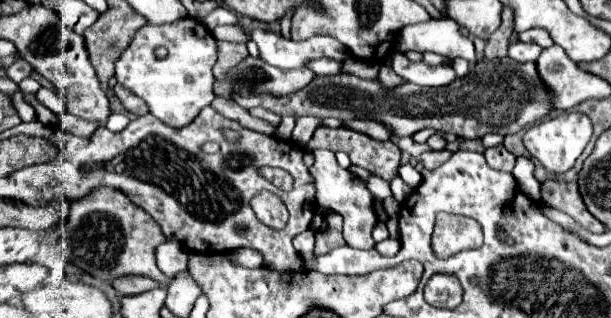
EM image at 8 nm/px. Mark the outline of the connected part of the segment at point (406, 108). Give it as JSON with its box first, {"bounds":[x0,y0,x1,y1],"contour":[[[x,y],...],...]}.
{"bounds":[235,58,553,140],"contour":[[[479,58],[477,64],[469,70],[465,78],[453,80],[449,86],[441,88],[423,88],[417,84],[399,84],[393,88],[383,86],[379,80],[361,80],[351,74],[339,74],[339,76],[317,76],[309,86],[303,90],[293,92],[291,96],[235,96],[235,102],[243,108],[263,106],[279,116],[317,116],[317,118],[341,118],[341,120],[375,120],[381,122],[393,136],[413,136],[415,132],[423,128],[433,128],[435,132],[451,132],[465,140],[479,140],[489,132],[497,134],[517,134],[525,126],[539,122],[543,116],[547,116],[553,108],[549,108],[549,88],[541,84],[541,76],[537,76],[537,64],[535,62],[517,62],[505,58]]]}

